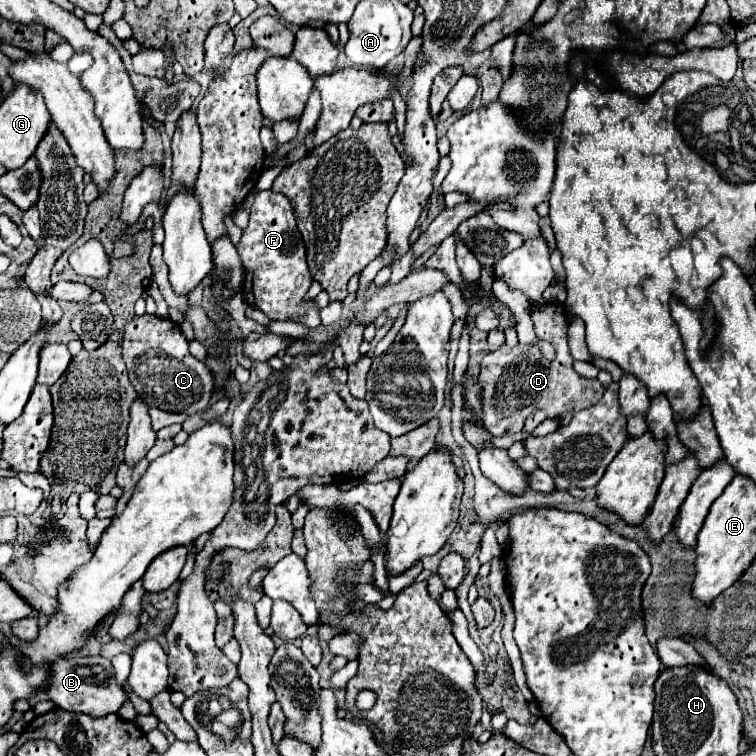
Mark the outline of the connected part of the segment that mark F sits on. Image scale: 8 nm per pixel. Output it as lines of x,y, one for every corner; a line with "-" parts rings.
272,189
258,191
250,223
238,243
238,253
246,271
242,293
248,305
266,313
268,319
298,321
310,329
320,325
320,307
316,305
316,299
304,301
304,295
312,285
312,277
306,263
306,245
296,227
296,215
288,197
274,193

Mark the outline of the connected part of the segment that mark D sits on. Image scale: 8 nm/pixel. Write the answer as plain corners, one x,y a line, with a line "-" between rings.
546,303
540,309
532,311
534,331
540,341
548,341
556,349
556,357
550,361
542,355
536,343
524,345
518,343
514,347
502,345
500,349
486,353
482,359
480,381
484,387
484,419
482,425
492,435
514,435
522,431
524,421
528,415
536,411
544,411
552,419
560,419
564,413
584,411
596,405
602,395
604,387
598,379
586,379
578,375
572,367
574,359
568,351
568,317
566,307
560,303

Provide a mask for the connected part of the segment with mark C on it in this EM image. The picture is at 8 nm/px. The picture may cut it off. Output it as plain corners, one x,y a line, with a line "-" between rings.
148,313
134,317
124,329
122,357
138,397
148,407
158,407
168,413
184,413
186,417
192,417
206,411
206,407
210,405
214,389
212,373
202,361
190,355
188,341
182,335
178,323

